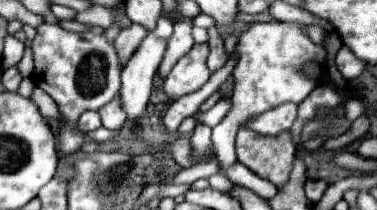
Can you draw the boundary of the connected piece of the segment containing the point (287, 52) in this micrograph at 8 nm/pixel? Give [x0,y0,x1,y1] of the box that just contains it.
[212,23,326,171]

